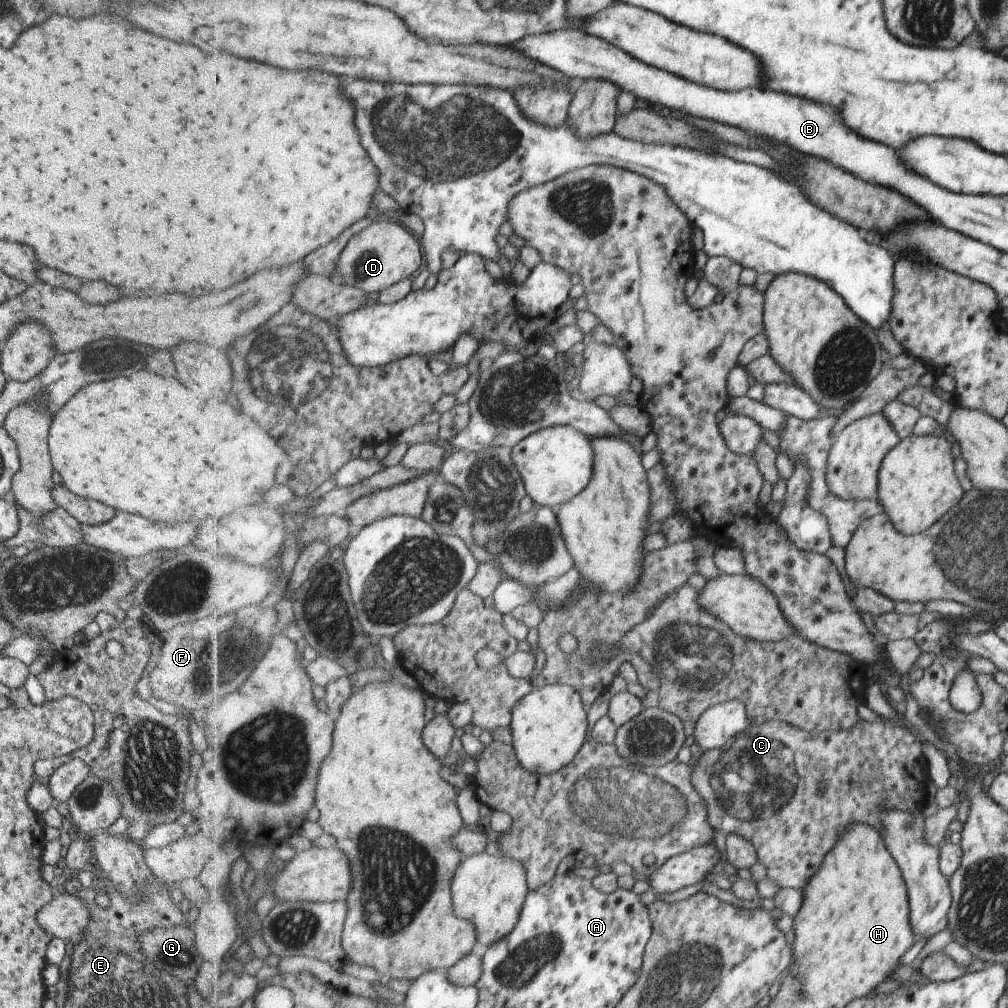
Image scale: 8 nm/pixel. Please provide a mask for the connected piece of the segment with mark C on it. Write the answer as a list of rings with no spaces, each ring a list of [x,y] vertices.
[[[887,718],[883,719],[883,723],[867,722],[859,720],[856,726],[850,730],[825,730],[825,731],[805,731],[789,722],[781,720],[771,720],[763,724],[755,722],[750,724],[743,733],[735,737],[733,741],[724,749],[712,749],[705,751],[697,764],[694,766],[694,774],[692,782],[695,789],[699,790],[699,794],[705,798],[707,808],[709,808],[709,820],[711,826],[715,830],[722,830],[723,834],[739,834],[743,838],[750,839],[758,848],[758,861],[760,861],[768,871],[768,878],[775,880],[779,884],[779,888],[791,888],[794,890],[802,890],[807,888],[807,884],[814,879],[815,874],[823,868],[823,862],[827,858],[827,854],[831,852],[843,838],[845,830],[849,826],[857,826],[858,824],[869,824],[880,833],[883,830],[883,820],[881,820],[881,810],[898,810],[907,811],[907,814],[913,814],[913,806],[907,806],[903,798],[903,790],[917,790],[915,786],[919,786],[921,782],[927,780],[925,774],[925,762],[921,758],[921,750],[919,750],[919,742],[915,740],[915,736],[905,727],[903,720],[891,721]]]

